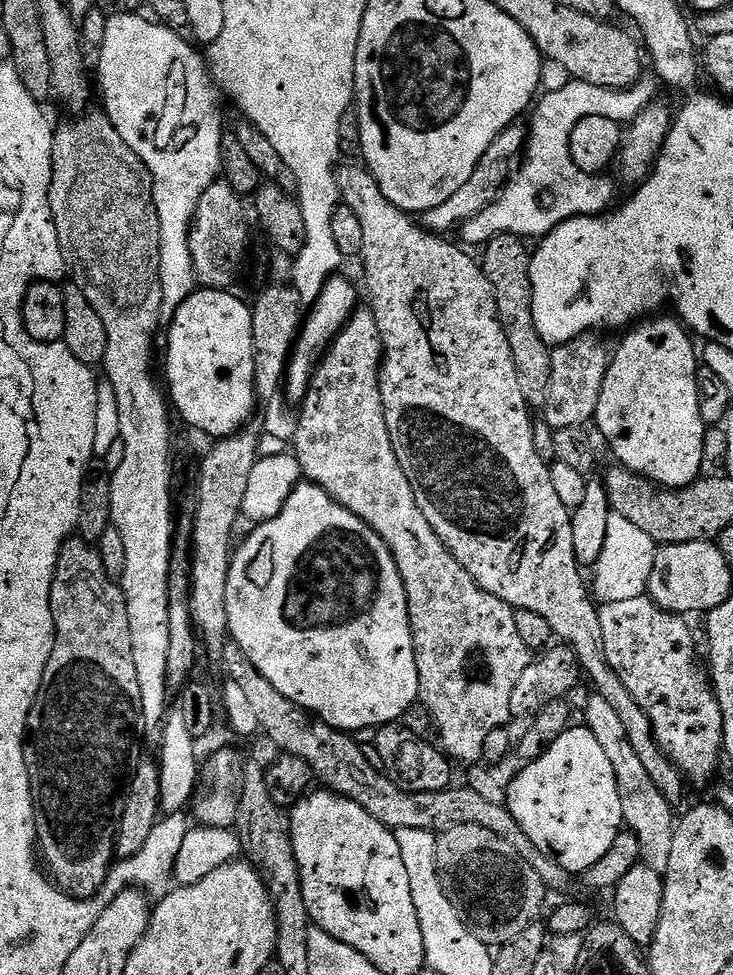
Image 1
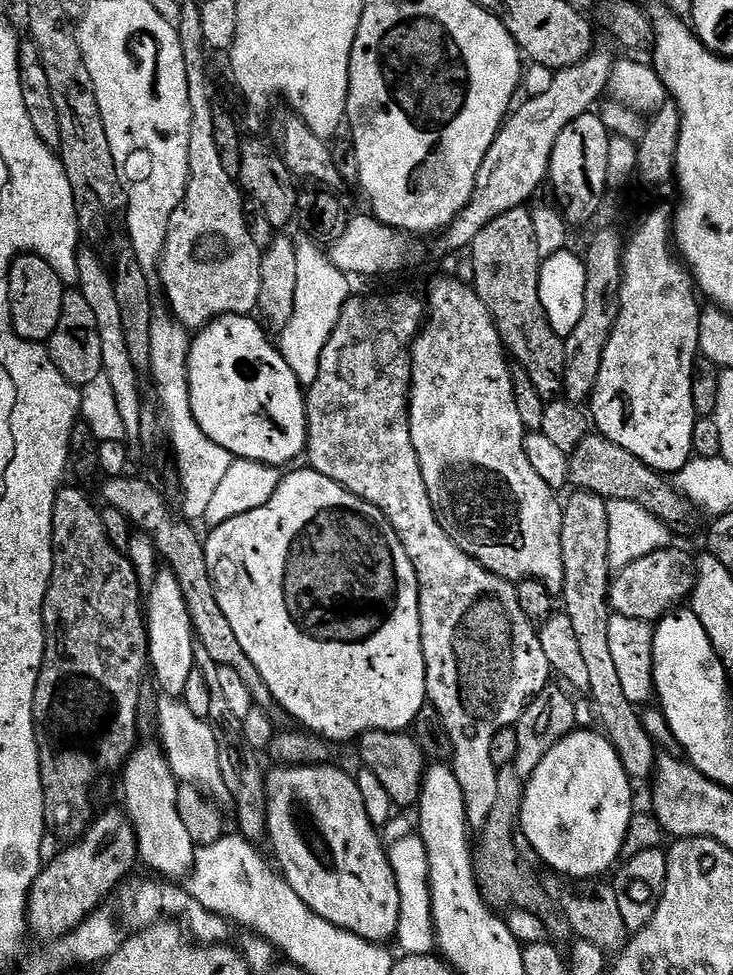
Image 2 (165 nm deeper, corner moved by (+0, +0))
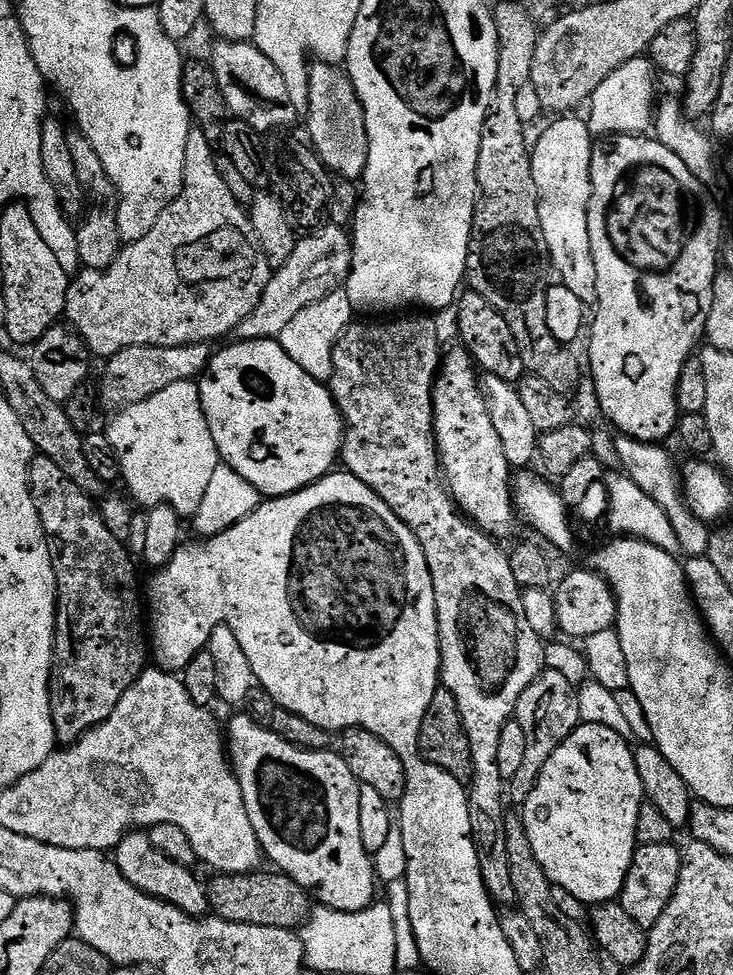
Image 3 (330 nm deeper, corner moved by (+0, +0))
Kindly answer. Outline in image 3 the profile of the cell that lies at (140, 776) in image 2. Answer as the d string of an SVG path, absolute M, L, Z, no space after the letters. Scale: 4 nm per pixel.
M137 830L128 833L114 849L114 859L118 870L128 882L138 886L146 894L150 894L159 900L165 900L168 904L178 906L186 914L197 918L203 917L209 911L208 894L205 885L191 871L187 864L176 864L162 850L154 846L151 835L147 831Z

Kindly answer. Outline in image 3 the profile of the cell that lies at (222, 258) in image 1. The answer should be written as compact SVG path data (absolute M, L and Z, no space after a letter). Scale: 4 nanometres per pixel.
M193 126L188 131L188 137L186 138L184 188L178 194L178 198L174 202L170 202L170 206L166 206L166 210L162 210L162 218L158 218L158 222L154 222L150 234L146 234L146 238L138 238L125 243L120 249L118 258L110 267L84 268L79 274L71 277L68 293L66 294L63 319L67 321L73 332L77 332L82 337L84 344L93 357L104 356L103 358L110 358L130 346L177 348L187 344L208 344L213 342L212 340L221 339L220 341L223 341L225 338L231 337L241 322L258 306L258 302L270 282L274 269L270 266L270 262L266 262L266 254L262 254L262 246L258 246L258 234L254 234L251 215L244 206L239 205L234 200L229 187L222 180L222 175L218 174L218 169L215 166L217 155L217 149L206 138L206 134L202 134L200 128Z

